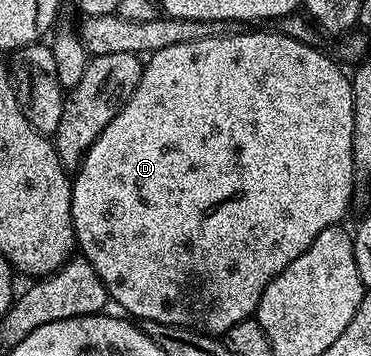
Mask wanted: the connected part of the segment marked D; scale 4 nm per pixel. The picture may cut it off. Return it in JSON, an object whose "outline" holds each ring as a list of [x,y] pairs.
{"outline":[[[230,31],[224,37],[208,37],[207,39],[195,39],[191,43],[175,43],[175,47],[163,47],[163,51],[155,51],[148,54],[141,70],[141,78],[135,87],[133,94],[125,98],[121,110],[103,127],[103,131],[95,139],[95,143],[82,157],[80,165],[76,166],[75,176],[71,181],[73,190],[71,191],[71,219],[73,220],[73,236],[76,248],[80,256],[86,257],[95,267],[99,279],[107,287],[110,298],[114,302],[118,301],[124,312],[130,318],[140,319],[142,322],[154,321],[164,325],[179,325],[182,329],[191,329],[206,335],[224,335],[227,327],[235,327],[235,323],[243,323],[243,319],[254,316],[259,307],[259,299],[263,291],[289,266],[311,243],[315,243],[315,235],[319,231],[327,231],[327,227],[341,225],[344,222],[345,212],[349,209],[349,200],[353,197],[353,185],[355,186],[355,174],[353,171],[353,82],[331,58],[325,53],[320,53],[309,41],[296,41],[280,31],[273,33],[236,33]]]}

